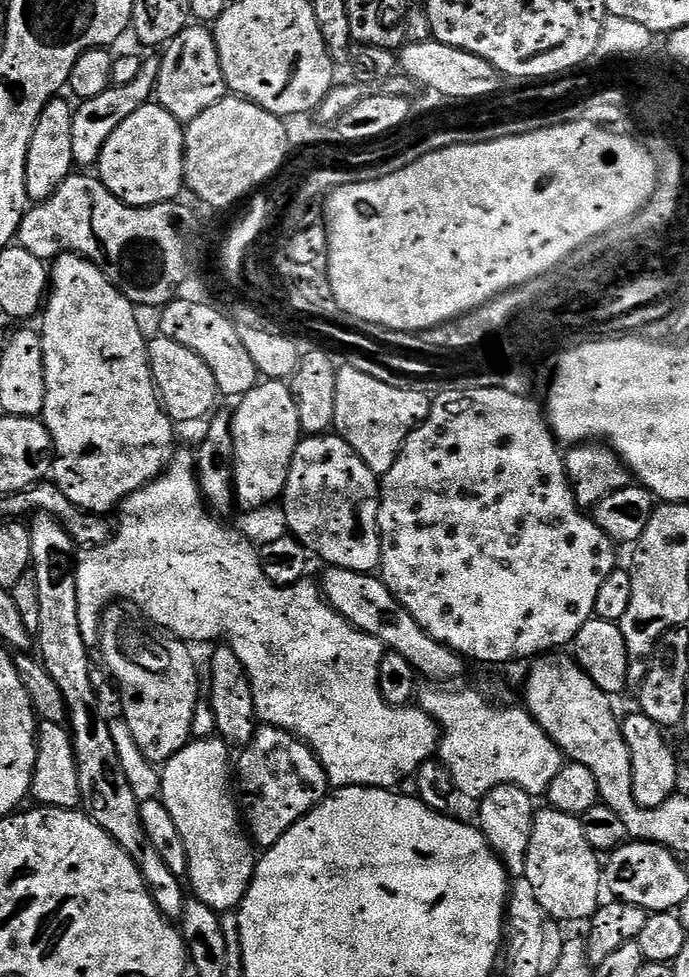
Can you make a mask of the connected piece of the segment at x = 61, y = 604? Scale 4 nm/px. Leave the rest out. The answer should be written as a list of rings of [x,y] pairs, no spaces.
[[[37,512],[31,520],[30,571],[38,581],[41,608],[34,644],[46,674],[54,678],[66,702],[67,727],[72,733],[78,766],[80,804],[87,816],[102,826],[102,830],[106,830],[106,834],[110,834],[110,838],[114,838],[114,842],[118,842],[126,854],[130,854],[134,866],[138,866],[142,878],[148,883],[148,891],[160,913],[169,918],[178,918],[184,913],[185,885],[170,870],[170,866],[162,862],[162,854],[158,854],[154,842],[150,842],[150,834],[146,834],[146,826],[142,826],[140,802],[136,800],[129,779],[122,770],[121,759],[118,758],[117,747],[110,734],[109,721],[100,713],[100,704],[96,701],[96,688],[92,685],[92,660],[88,657],[90,645],[82,638],[81,627],[78,626],[77,542],[50,514]]]

